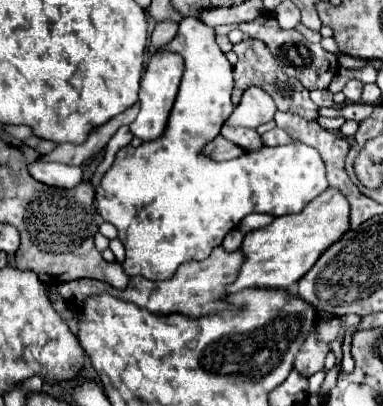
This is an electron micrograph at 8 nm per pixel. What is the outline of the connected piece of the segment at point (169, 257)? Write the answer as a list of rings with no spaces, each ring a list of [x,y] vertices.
[[[194,16],[182,18],[174,40],[160,47],[157,53],[164,51],[178,52],[184,58],[184,78],[170,114],[170,124],[164,136],[154,142],[140,144],[138,148],[130,144],[120,148],[112,168],[104,174],[96,192],[96,208],[100,216],[118,228],[118,238],[126,248],[126,260],[122,264],[124,272],[128,276],[144,276],[148,280],[166,280],[180,264],[188,260],[204,260],[244,216],[252,212],[274,216],[294,214],[328,188],[320,154],[312,146],[300,142],[276,148],[264,146],[258,152],[246,152],[230,162],[210,162],[208,158],[202,158],[200,148],[214,138],[216,130],[222,128],[222,118],[226,118],[222,114],[230,114],[234,110],[234,104],[230,102],[232,66],[218,48],[214,30]]]

